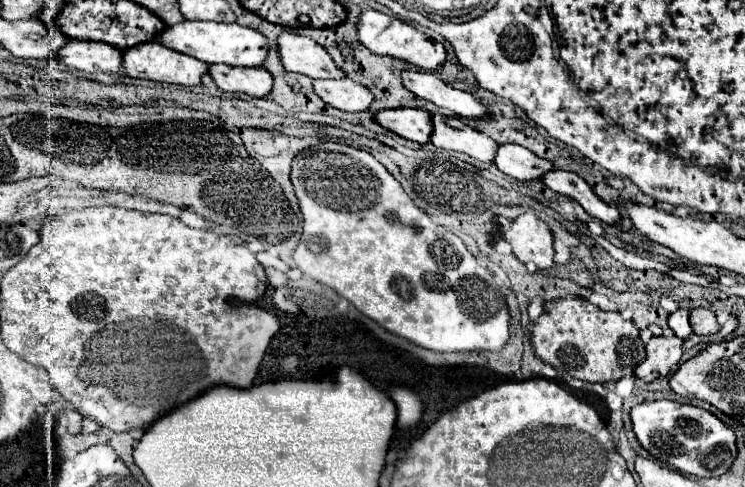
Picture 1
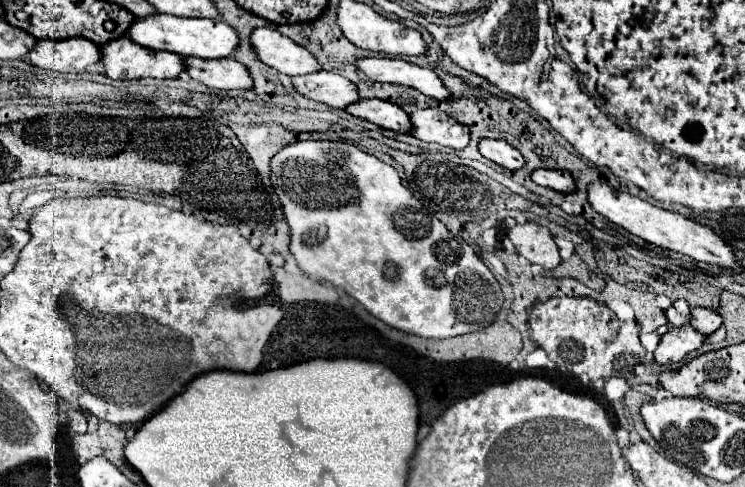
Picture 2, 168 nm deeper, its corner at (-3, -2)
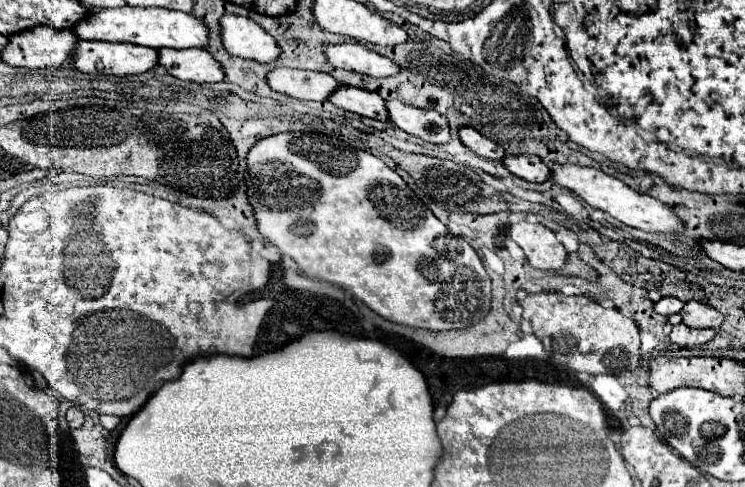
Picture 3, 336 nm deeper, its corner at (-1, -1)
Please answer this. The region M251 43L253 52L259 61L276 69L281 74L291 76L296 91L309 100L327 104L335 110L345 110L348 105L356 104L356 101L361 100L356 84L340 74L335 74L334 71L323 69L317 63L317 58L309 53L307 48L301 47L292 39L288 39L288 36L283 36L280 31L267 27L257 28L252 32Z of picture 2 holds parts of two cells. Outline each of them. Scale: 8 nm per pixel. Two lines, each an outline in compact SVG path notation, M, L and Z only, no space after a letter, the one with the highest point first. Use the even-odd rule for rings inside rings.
M257 28L252 32L251 43L257 59L281 74L295 77L323 69L307 48L276 29Z
M326 71L292 77L300 95L318 103L327 104L335 110L345 110L348 105L360 101L356 84L334 71Z

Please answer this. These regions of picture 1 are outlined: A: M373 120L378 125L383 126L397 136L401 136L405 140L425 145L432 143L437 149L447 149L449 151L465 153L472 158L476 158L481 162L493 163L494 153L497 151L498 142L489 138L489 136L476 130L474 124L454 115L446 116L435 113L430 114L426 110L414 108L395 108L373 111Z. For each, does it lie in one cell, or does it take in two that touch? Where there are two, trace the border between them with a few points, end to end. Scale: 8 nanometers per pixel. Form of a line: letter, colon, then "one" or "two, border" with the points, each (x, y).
A: two, border (430, 114), (429, 121), (432, 124), (432, 129), (429, 132), (430, 142)

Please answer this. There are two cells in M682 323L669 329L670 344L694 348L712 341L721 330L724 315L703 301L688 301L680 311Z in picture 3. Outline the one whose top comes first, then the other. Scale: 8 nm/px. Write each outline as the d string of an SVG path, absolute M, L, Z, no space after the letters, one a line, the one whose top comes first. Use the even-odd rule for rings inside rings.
M688 301L680 311L682 323L693 329L715 329L720 332L724 315L703 301Z
M678 323L670 327L669 341L672 346L694 348L712 341L717 332L715 329L693 329Z

